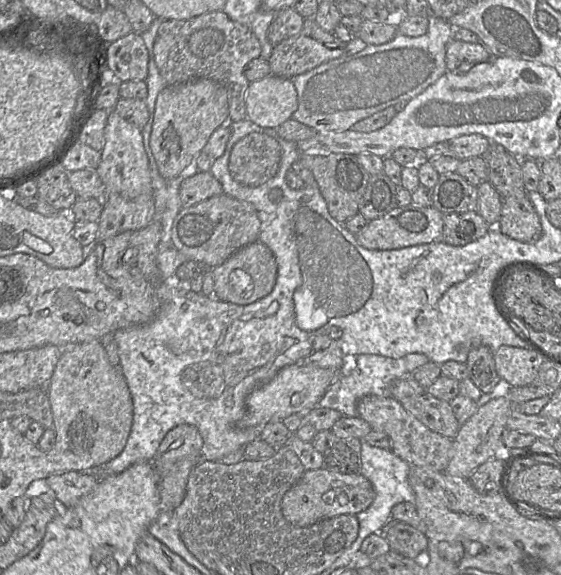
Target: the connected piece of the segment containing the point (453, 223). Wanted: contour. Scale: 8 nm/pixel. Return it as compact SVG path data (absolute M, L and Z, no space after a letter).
M477 212L444 214L441 242L463 246L483 237L491 225Z

